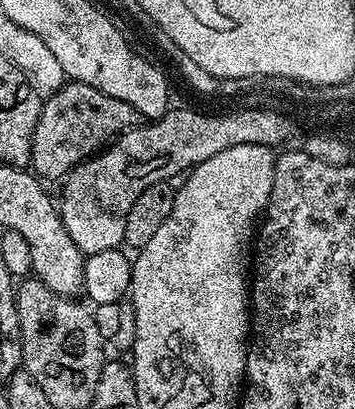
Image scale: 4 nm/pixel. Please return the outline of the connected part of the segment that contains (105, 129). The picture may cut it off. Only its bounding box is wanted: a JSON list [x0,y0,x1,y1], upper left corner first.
[31,82,139,180]

